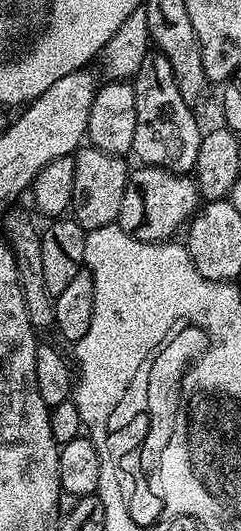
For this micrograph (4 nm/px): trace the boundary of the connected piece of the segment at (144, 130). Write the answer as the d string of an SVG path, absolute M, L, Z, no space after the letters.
M151 48L147 52L147 56L143 56L143 64L139 64L139 72L132 78L133 91L135 92L135 140L133 141L132 157L137 157L138 163L146 166L162 166L165 170L173 170L176 174L188 175L190 171L196 167L197 157L199 156L199 144L201 143L201 135L203 126L197 123L194 107L187 104L187 100L183 100L183 96L179 93L179 84L175 84L175 72L171 68L171 60L167 60L167 56L162 50Z

